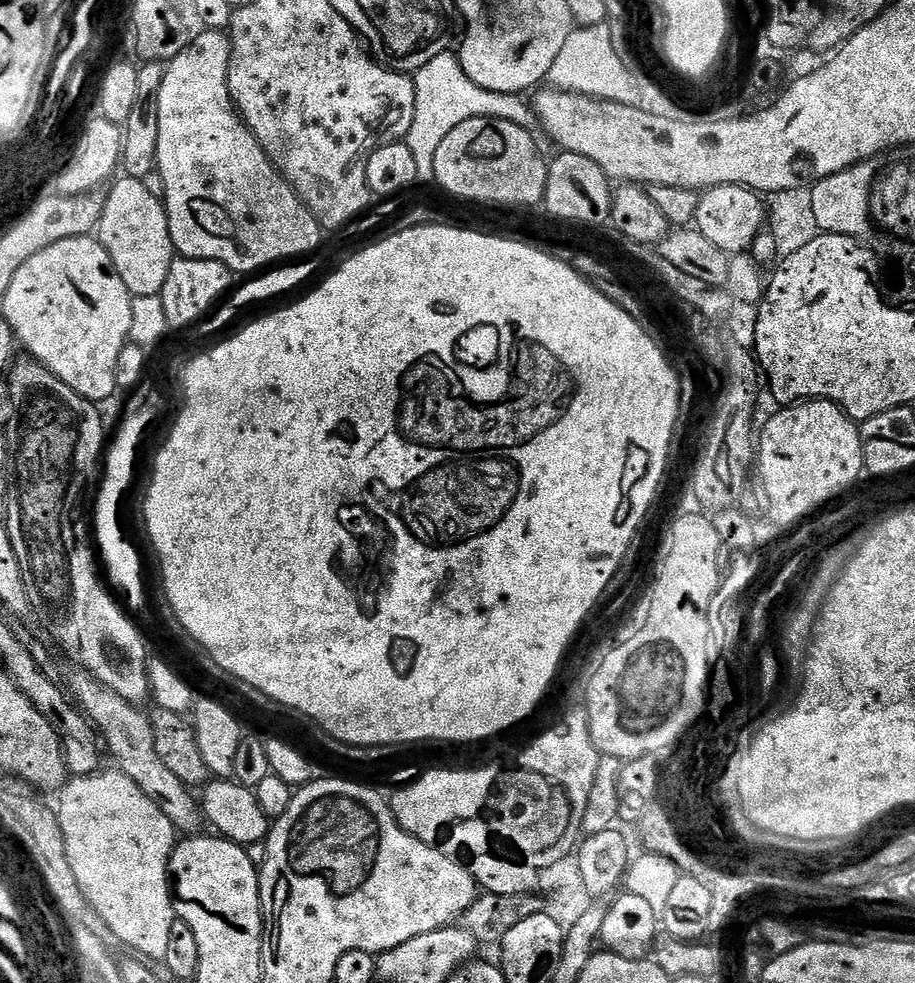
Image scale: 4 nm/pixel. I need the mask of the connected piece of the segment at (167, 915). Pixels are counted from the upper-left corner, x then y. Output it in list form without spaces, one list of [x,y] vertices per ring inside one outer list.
[[[101,770],[92,776],[72,776],[59,793],[58,815],[62,838],[66,842],[66,858],[70,858],[70,870],[74,870],[74,878],[78,878],[82,894],[102,914],[114,934],[118,934],[133,953],[163,961],[170,943],[172,924],[178,918],[168,878],[168,863],[178,843],[178,833],[170,818],[162,814],[157,804],[126,773],[111,771]]]

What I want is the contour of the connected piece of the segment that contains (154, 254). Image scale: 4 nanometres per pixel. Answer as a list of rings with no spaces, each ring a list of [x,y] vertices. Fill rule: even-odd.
[[[124,176],[107,189],[98,239],[106,254],[110,254],[110,262],[114,262],[118,278],[126,282],[126,290],[130,290],[132,296],[160,295],[174,259],[170,222],[164,201],[154,198],[142,180]]]

